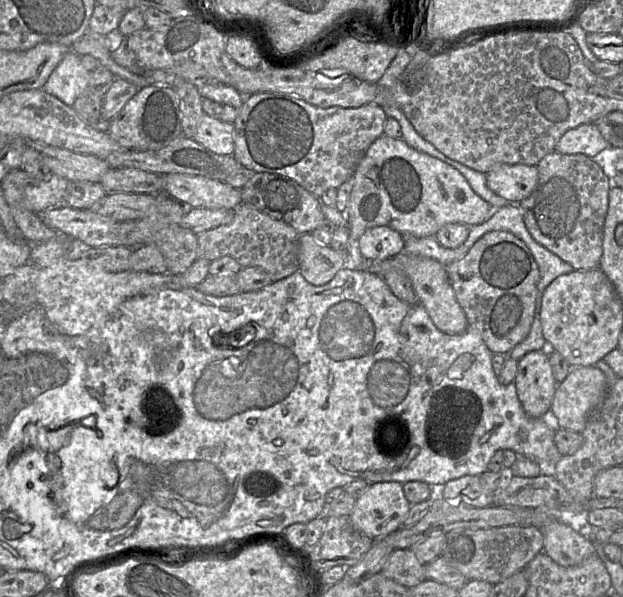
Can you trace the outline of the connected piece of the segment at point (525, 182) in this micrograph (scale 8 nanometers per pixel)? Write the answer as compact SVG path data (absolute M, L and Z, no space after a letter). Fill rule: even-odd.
M502 165L486 174L487 186L497 195L518 204L526 199L538 182L538 169L534 165Z

